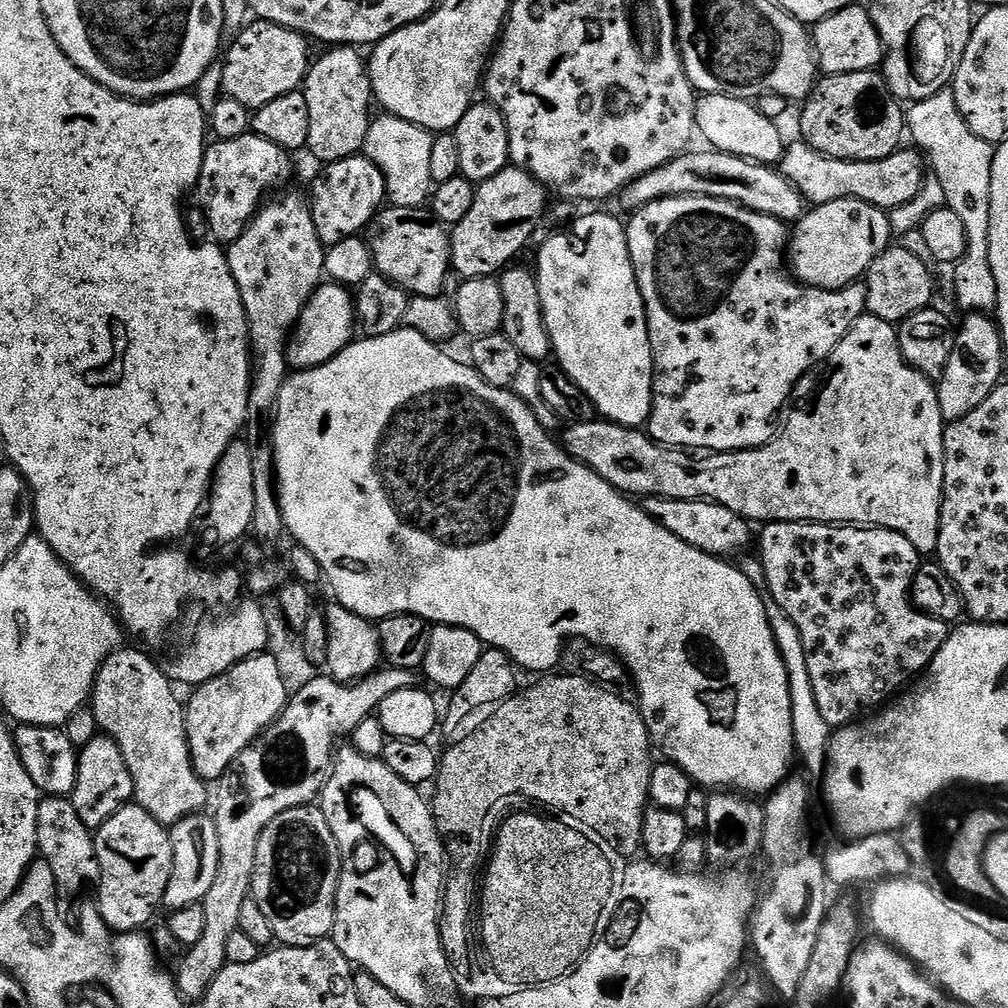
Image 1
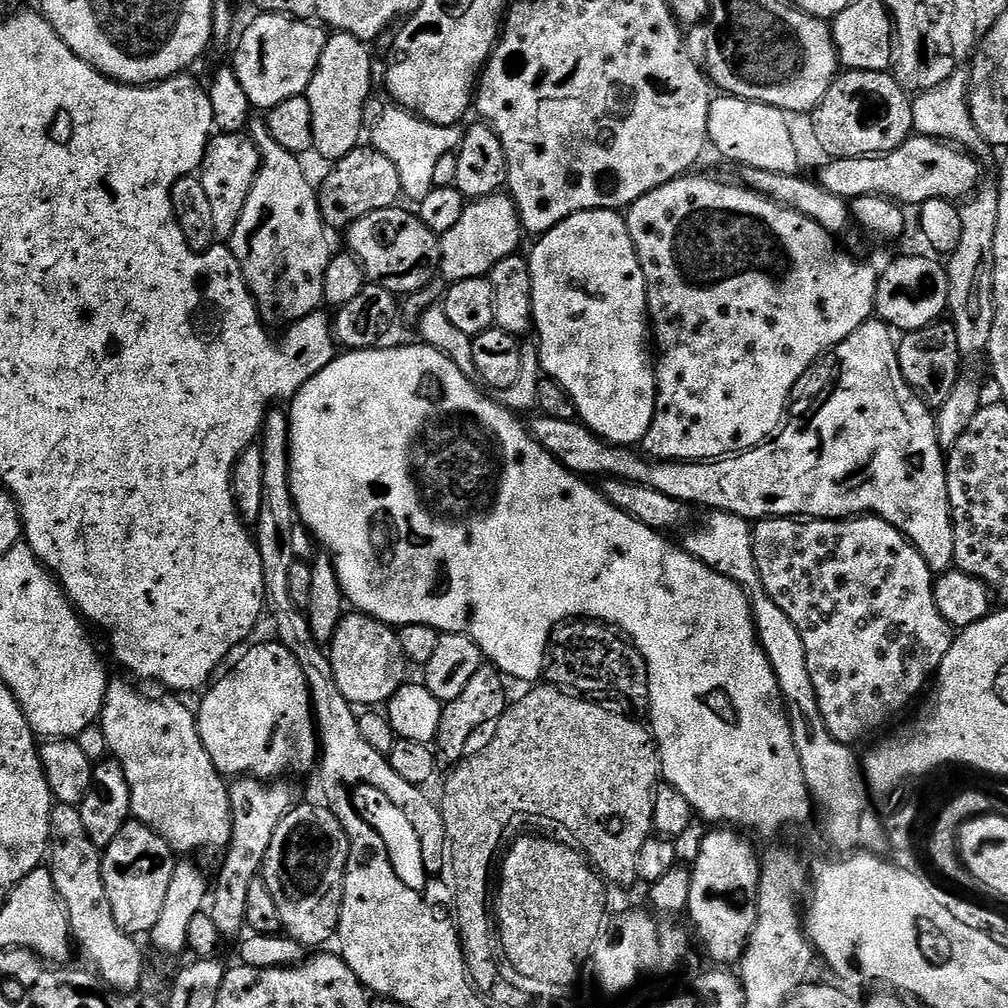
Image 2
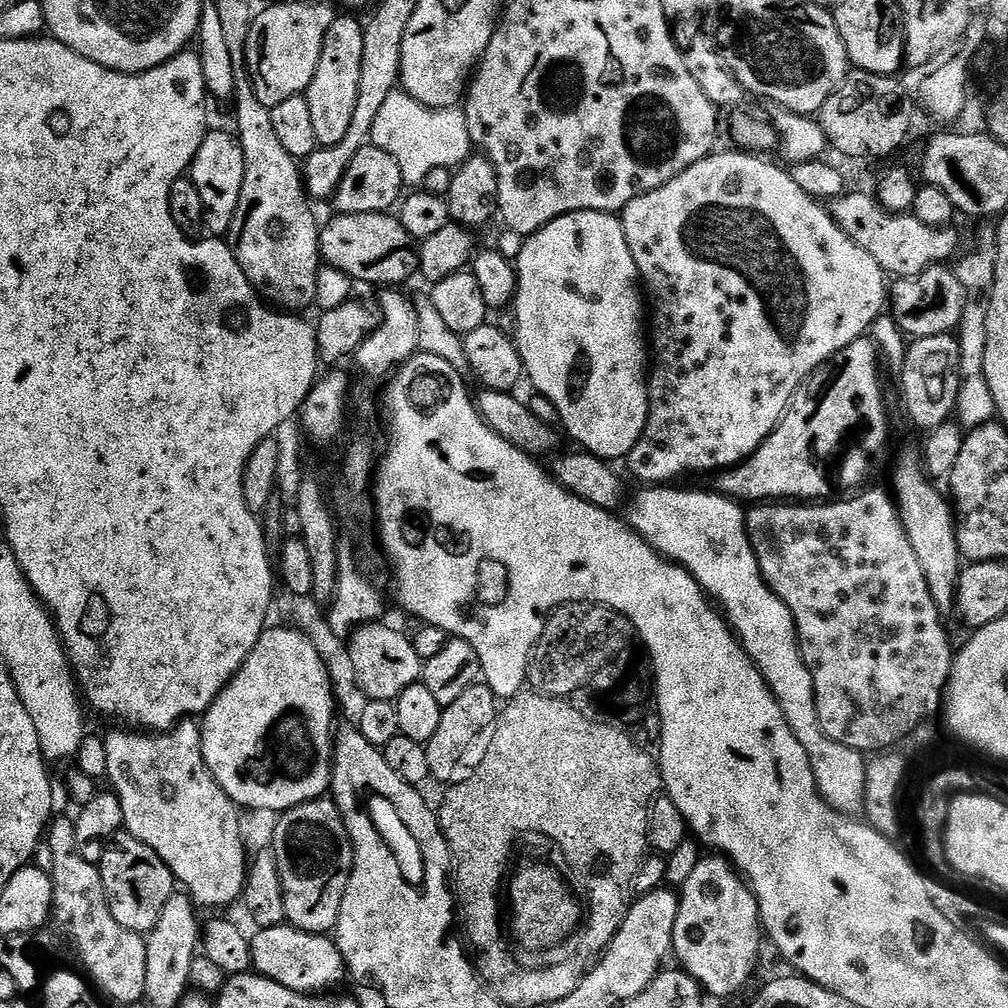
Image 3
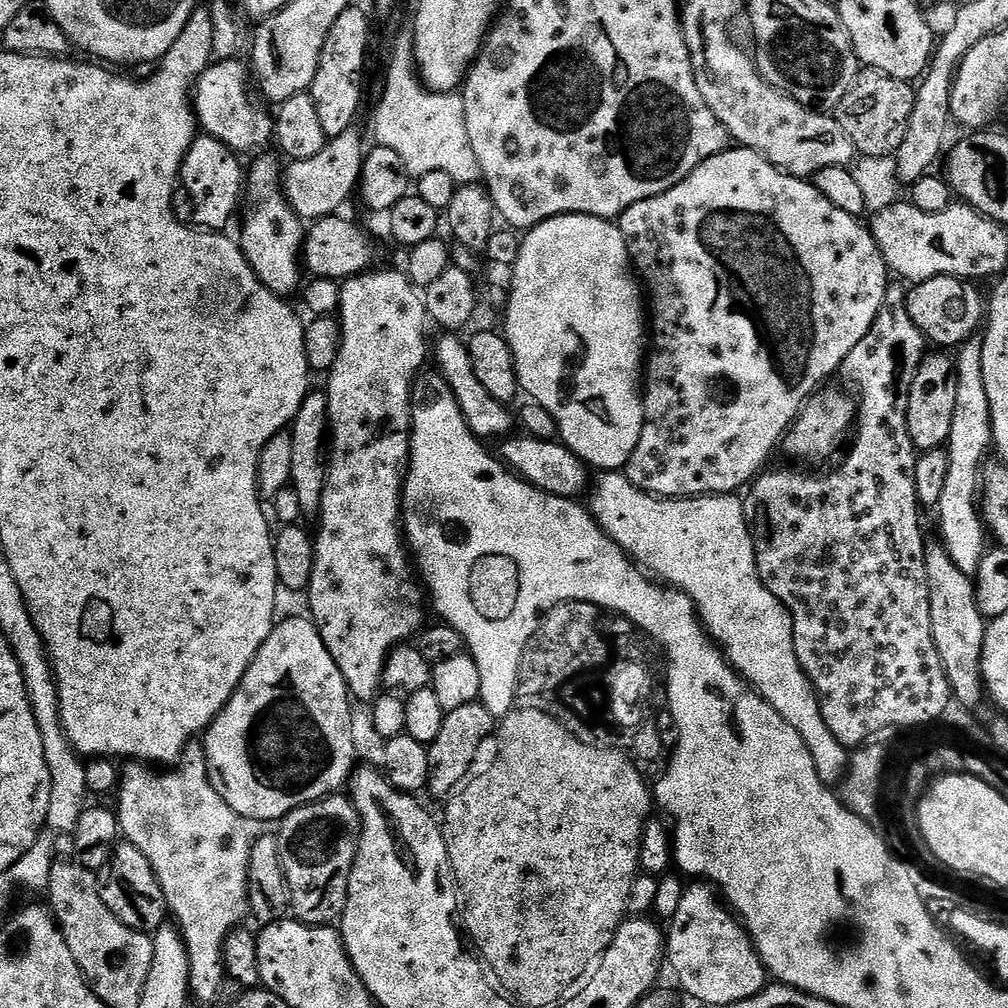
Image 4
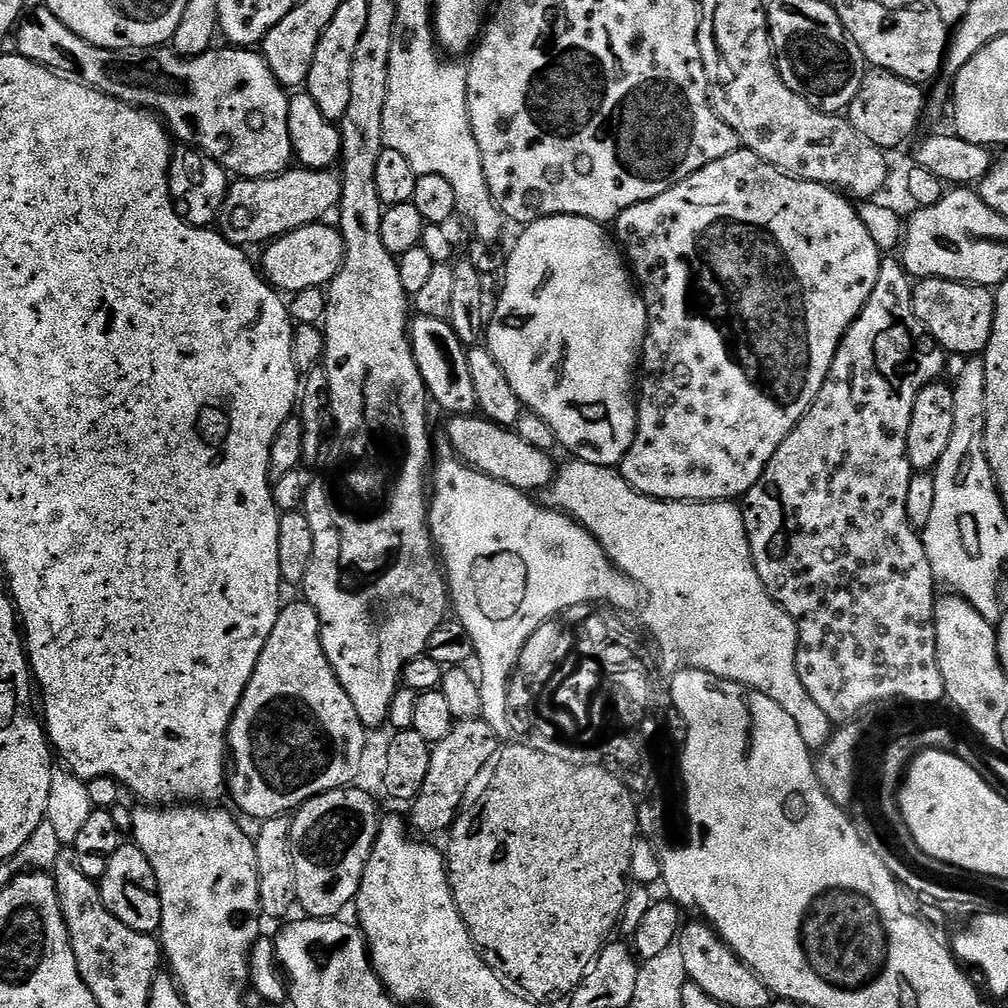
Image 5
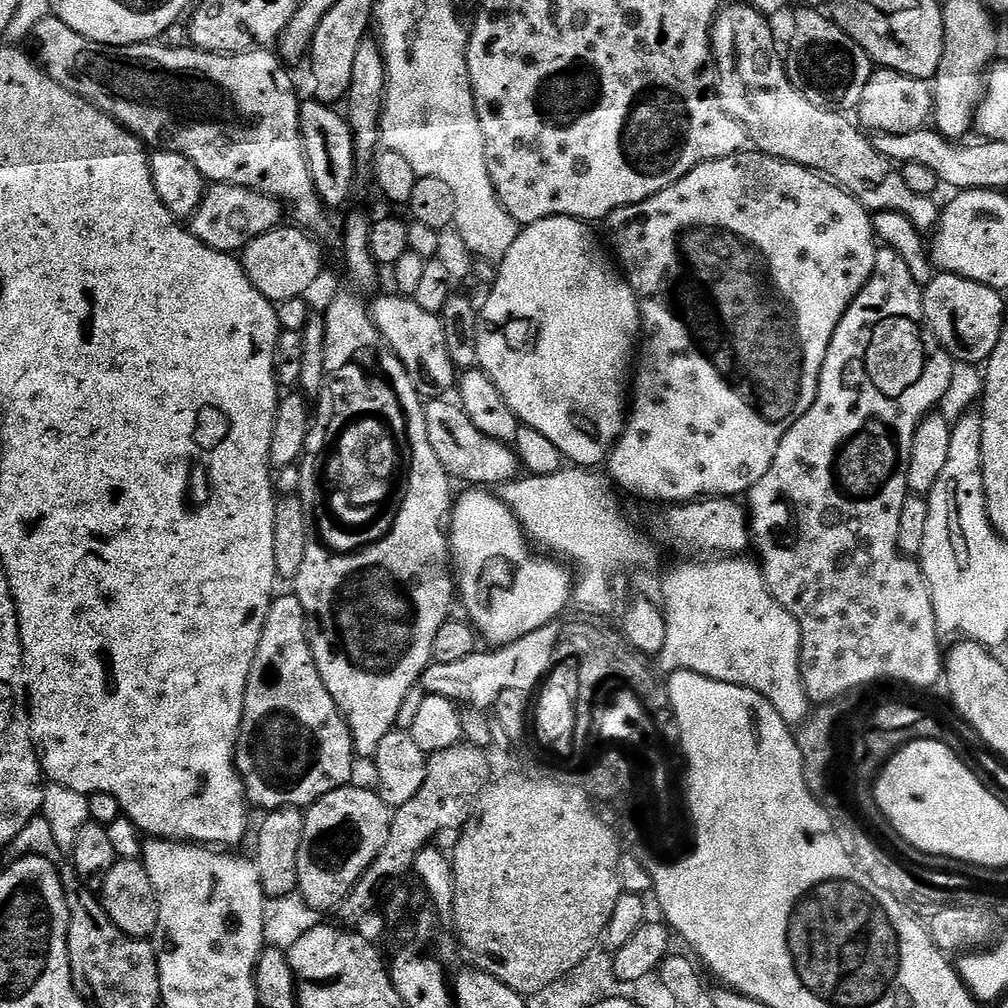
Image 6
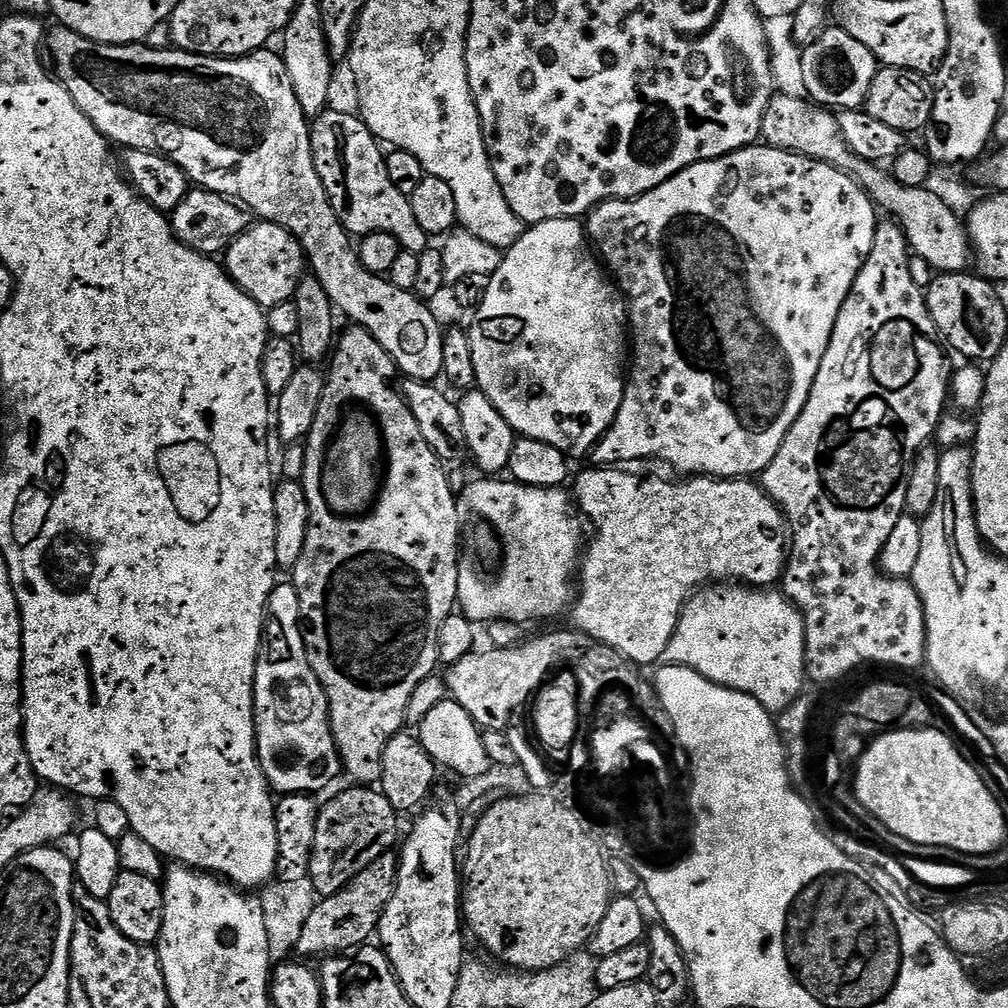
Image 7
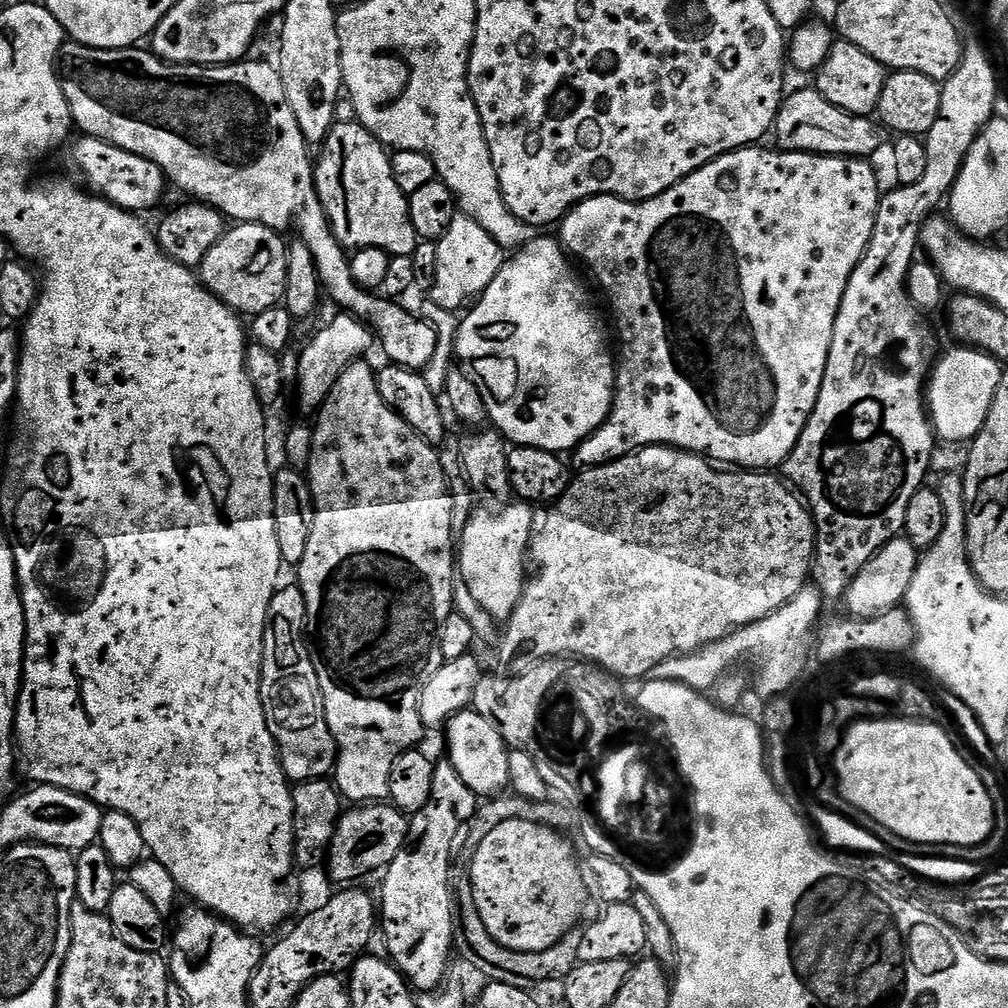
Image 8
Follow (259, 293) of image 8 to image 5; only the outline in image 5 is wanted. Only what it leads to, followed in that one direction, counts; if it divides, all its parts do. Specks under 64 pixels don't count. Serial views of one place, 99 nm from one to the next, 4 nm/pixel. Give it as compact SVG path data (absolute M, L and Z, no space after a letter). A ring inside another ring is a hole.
M321 222L310 226L302 226L298 230L280 236L277 240L271 241L263 249L263 252L264 268L262 264L262 275L264 279L281 293L295 294L311 288L324 288L332 283L332 279L338 274L338 270L344 261L344 239L339 227L332 225L331 228L328 222Z

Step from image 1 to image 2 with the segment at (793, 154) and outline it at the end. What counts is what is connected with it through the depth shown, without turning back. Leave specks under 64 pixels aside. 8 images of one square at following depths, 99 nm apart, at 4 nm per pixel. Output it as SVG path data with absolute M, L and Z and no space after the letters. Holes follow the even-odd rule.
M913 134L902 142L902 146L879 156L833 158L825 168L819 169L818 183L830 190L830 194L838 194L838 198L849 202L860 196L885 196L901 206L919 206L934 198L956 202L977 191L982 180L980 164L977 157L959 147Z

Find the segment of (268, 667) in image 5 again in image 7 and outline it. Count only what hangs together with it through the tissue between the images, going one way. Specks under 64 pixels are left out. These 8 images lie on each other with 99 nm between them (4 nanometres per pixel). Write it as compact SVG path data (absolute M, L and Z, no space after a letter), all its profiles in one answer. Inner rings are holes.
M290 582L277 583L268 599L264 638L256 663L256 757L273 793L320 794L342 776L340 752L328 719L328 695L312 669L300 622L300 599Z

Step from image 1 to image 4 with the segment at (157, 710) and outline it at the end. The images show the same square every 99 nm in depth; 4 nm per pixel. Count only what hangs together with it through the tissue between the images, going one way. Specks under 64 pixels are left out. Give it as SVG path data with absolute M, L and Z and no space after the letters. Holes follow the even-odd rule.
M200 742L187 744L178 763L171 770L157 770L155 767L143 762L125 763L122 768L122 779L118 785L118 799L118 815L120 817L120 831L123 839L127 843L133 844L138 850L142 850L142 854L146 854L146 858L150 862L150 866L154 870L164 891L164 900L168 903L171 919L176 927L179 928L181 936L184 937L184 945L188 950L188 957L190 958L190 982L188 986L191 995L195 999L197 996L204 1004L212 1004L220 996L220 987L226 984L226 945L228 938L232 935L234 929L241 927L245 923L246 917L249 915L248 867L250 866L253 837L251 835L248 836L247 830L244 829L246 824L242 817L234 810L230 810L230 806L226 806L222 794L218 794L218 790L214 790L214 786L208 777L208 759L204 756L204 746Z

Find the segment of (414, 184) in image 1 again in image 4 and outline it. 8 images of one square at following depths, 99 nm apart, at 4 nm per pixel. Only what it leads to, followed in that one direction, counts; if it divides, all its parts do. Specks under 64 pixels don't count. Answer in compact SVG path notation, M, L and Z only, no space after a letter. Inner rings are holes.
M405 30L392 44L392 61L388 64L388 78L384 82L384 93L380 96L380 105L376 108L376 141L382 148L394 150L402 158L409 177L419 178L434 170L450 174L457 186L475 184L481 179L478 158L474 158L474 149L470 146L470 134L466 134L466 110L463 95L456 92L431 92L425 88L419 72L416 71L416 55L412 52L412 34Z

